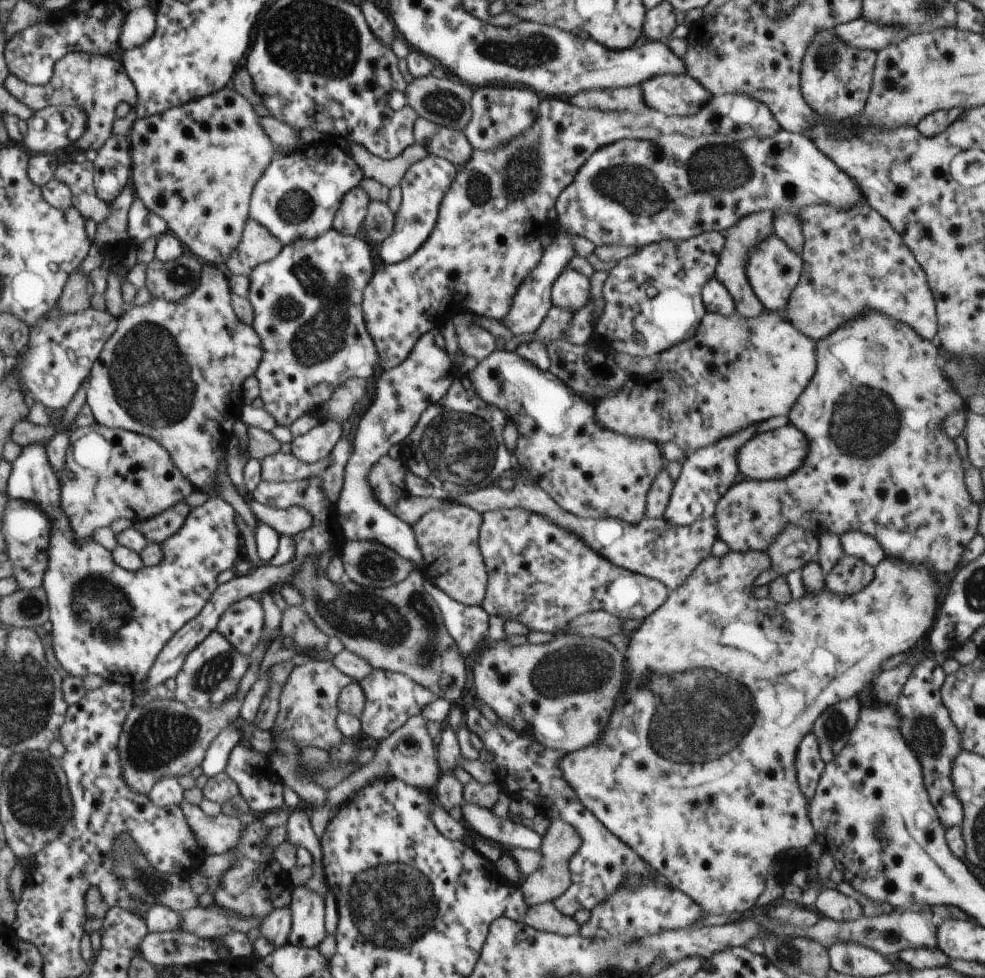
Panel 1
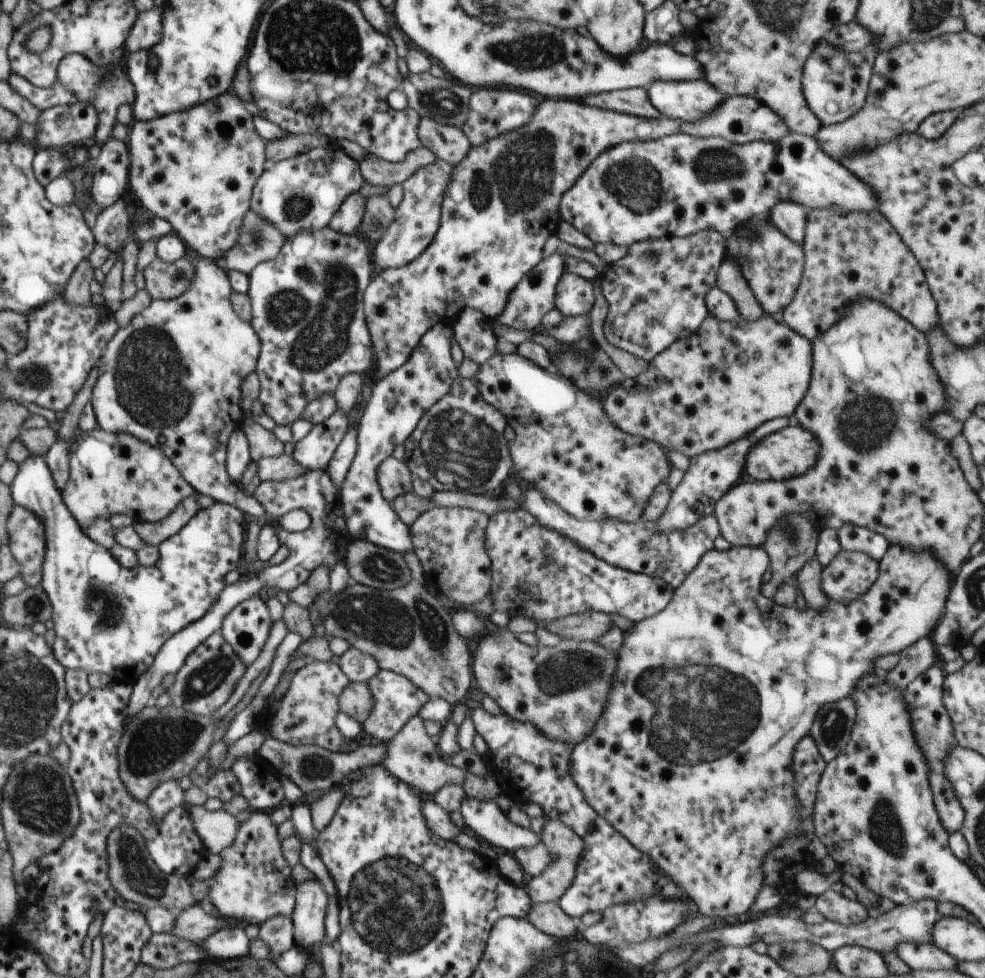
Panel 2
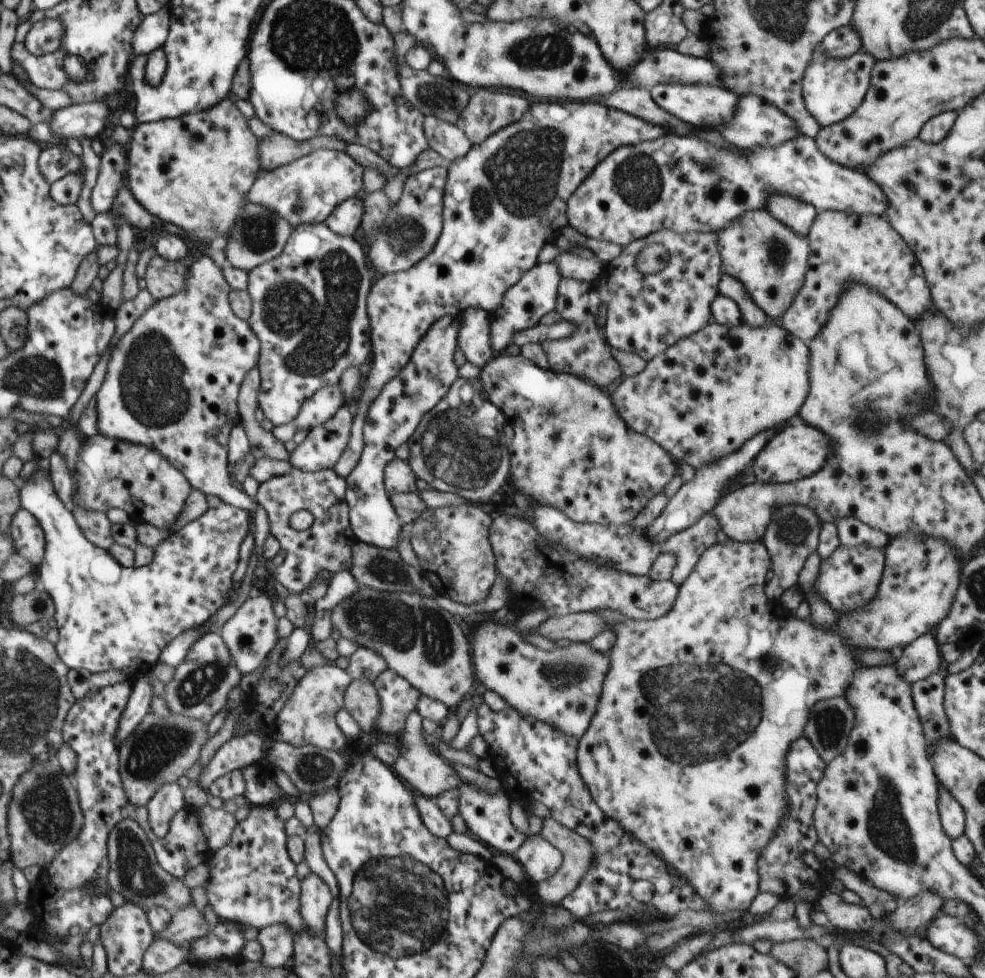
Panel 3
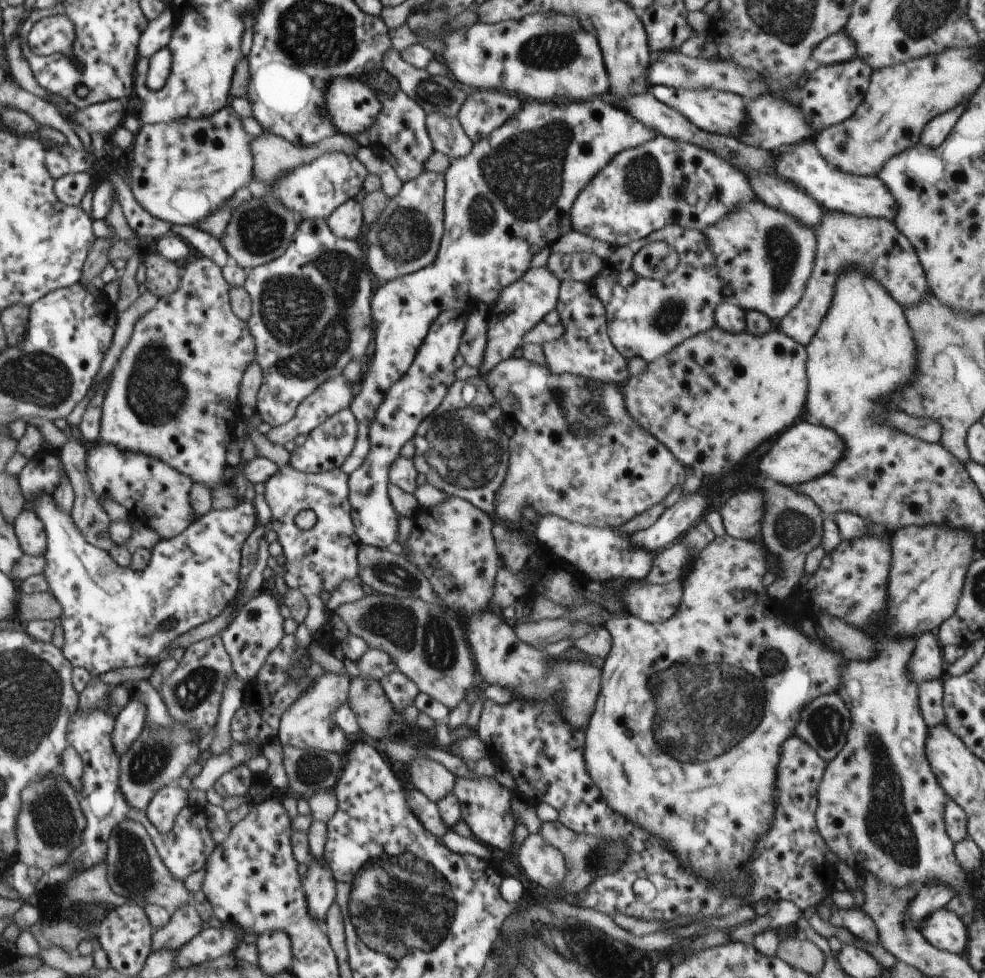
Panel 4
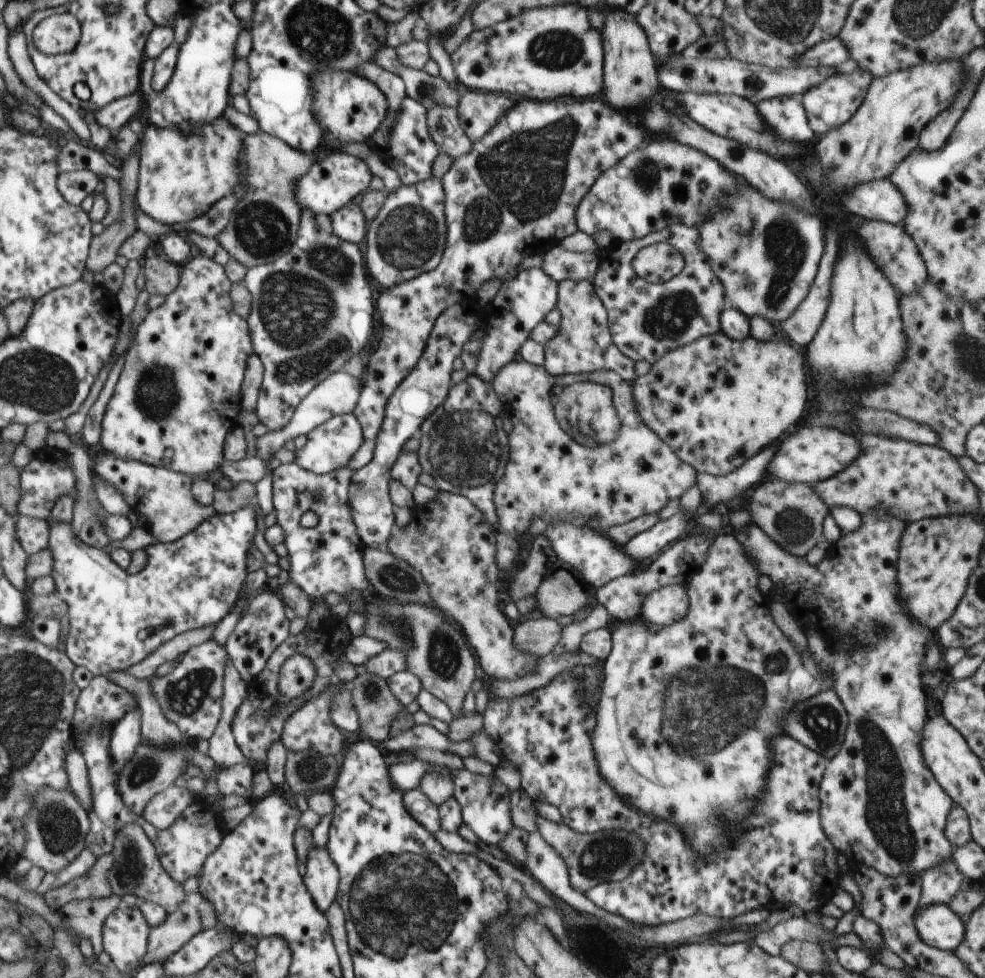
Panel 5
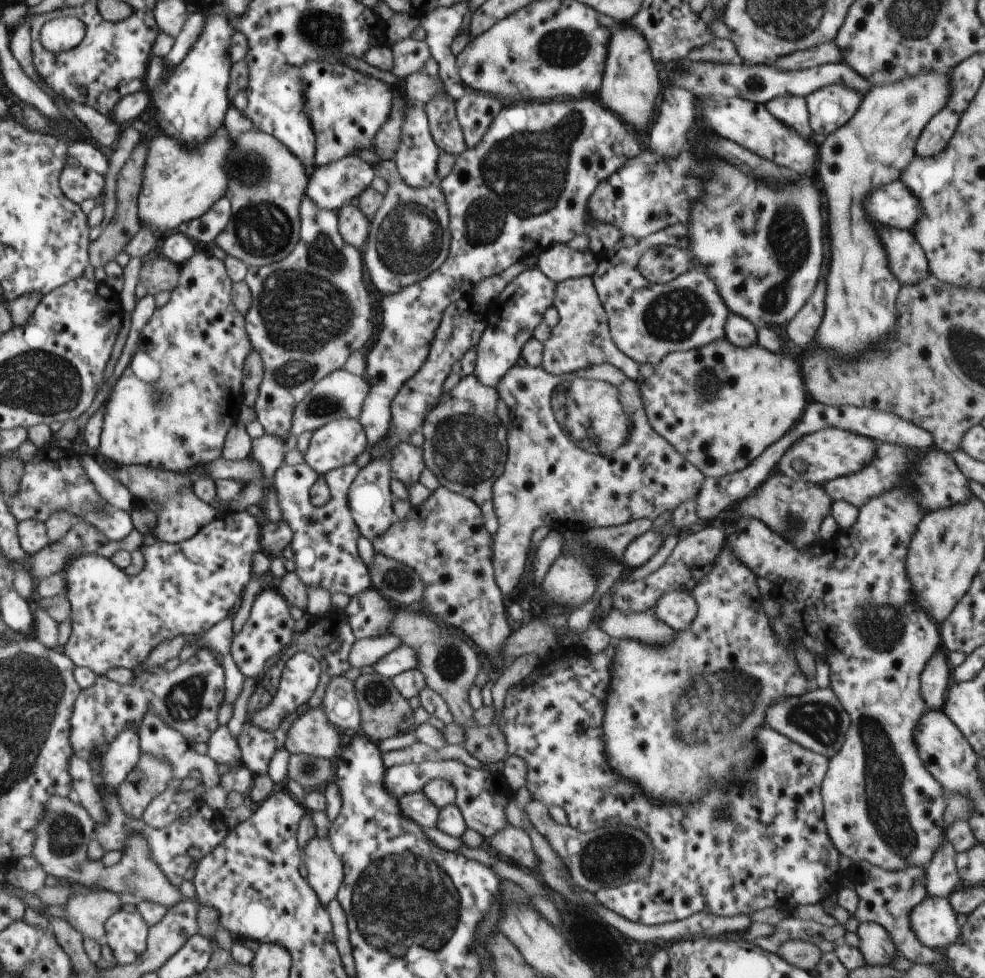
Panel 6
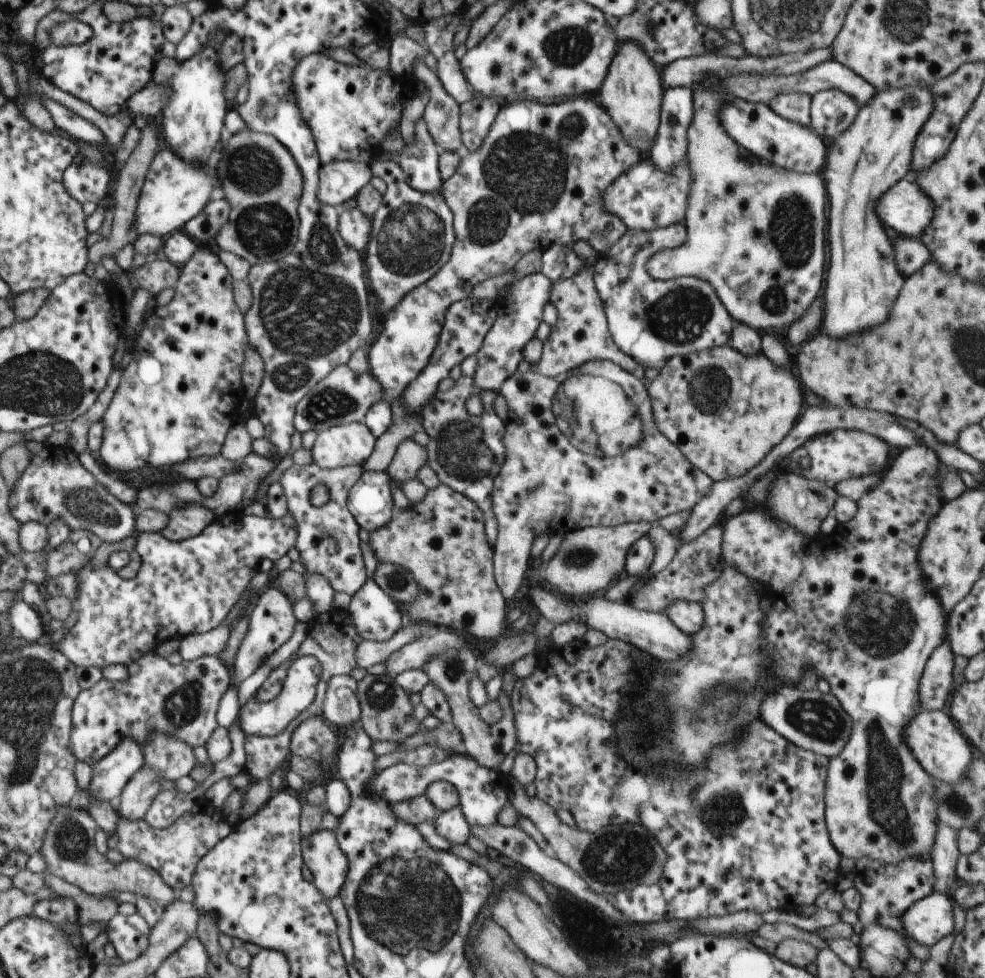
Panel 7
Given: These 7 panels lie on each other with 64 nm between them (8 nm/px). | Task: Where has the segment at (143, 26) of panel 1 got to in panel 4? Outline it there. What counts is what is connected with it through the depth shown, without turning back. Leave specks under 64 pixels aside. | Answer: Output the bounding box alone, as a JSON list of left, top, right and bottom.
[138,6,174,58]

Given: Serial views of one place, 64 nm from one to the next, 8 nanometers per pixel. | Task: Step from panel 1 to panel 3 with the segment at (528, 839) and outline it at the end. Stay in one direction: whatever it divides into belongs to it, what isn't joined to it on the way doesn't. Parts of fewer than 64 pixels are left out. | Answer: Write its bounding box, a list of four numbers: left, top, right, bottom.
[458,782,529,856]

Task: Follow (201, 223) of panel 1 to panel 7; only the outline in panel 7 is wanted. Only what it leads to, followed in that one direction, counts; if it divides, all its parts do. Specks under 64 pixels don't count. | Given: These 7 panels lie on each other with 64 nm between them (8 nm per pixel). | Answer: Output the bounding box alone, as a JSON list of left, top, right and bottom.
[134,145,220,237]

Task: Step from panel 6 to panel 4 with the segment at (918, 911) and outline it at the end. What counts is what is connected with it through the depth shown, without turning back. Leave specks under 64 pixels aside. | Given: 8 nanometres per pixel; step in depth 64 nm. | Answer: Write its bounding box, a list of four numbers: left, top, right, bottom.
[919,908,968,956]

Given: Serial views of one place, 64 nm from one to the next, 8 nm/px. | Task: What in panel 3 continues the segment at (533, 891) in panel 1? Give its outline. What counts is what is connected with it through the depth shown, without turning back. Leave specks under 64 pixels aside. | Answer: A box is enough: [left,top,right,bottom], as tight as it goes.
[537,817,594,906]

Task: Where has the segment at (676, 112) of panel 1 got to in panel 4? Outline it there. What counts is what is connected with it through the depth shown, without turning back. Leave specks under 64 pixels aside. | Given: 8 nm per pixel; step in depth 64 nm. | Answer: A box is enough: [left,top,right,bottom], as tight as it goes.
[650,85,748,138]

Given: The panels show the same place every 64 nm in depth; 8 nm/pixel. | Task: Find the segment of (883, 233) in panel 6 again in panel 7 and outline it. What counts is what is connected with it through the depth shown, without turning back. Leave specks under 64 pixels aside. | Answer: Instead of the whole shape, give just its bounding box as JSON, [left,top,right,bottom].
[892,235,930,278]

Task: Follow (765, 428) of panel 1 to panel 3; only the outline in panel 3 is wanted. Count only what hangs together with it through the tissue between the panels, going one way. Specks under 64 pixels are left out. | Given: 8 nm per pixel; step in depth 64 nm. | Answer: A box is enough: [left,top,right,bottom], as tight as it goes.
[646,425,786,544]

